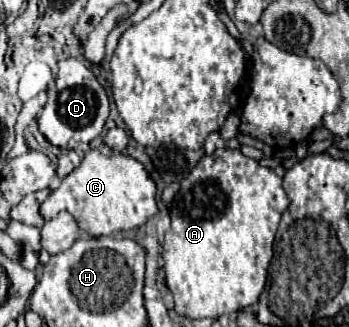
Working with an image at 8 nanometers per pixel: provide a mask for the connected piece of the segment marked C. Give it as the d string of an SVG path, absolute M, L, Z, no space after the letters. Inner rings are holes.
M91 149L85 153L81 165L63 177L59 187L53 189L39 207L45 221L53 219L59 211L71 213L79 229L93 237L135 229L157 215L155 183L149 179L149 173L139 161L123 153L113 153L107 157L99 149Z

